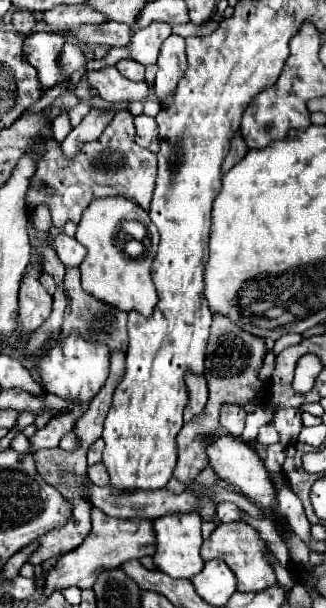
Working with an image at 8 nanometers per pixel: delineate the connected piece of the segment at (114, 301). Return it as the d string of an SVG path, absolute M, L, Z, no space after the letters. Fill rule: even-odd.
M106 197L96 199L90 203L90 207L84 211L82 221L78 223L76 239L86 247L86 259L80 265L82 271L82 289L96 297L98 301L104 301L106 305L112 305L124 313L138 311L140 315L148 317L152 315L152 309L156 307L158 295L150 277L150 265L152 255L144 255L138 259L130 259L122 247L126 241L130 241L128 233L122 229L122 221L140 221L144 227L148 227L148 233L152 237L152 245L158 243L156 229L144 209L140 209L134 201L126 197Z

